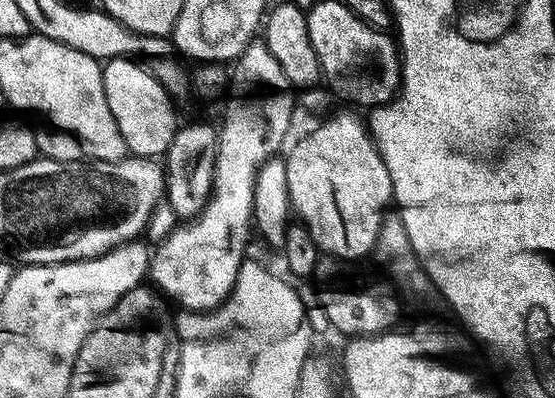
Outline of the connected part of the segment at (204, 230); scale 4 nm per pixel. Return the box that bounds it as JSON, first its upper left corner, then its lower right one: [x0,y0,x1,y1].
[150,182,255,313]

